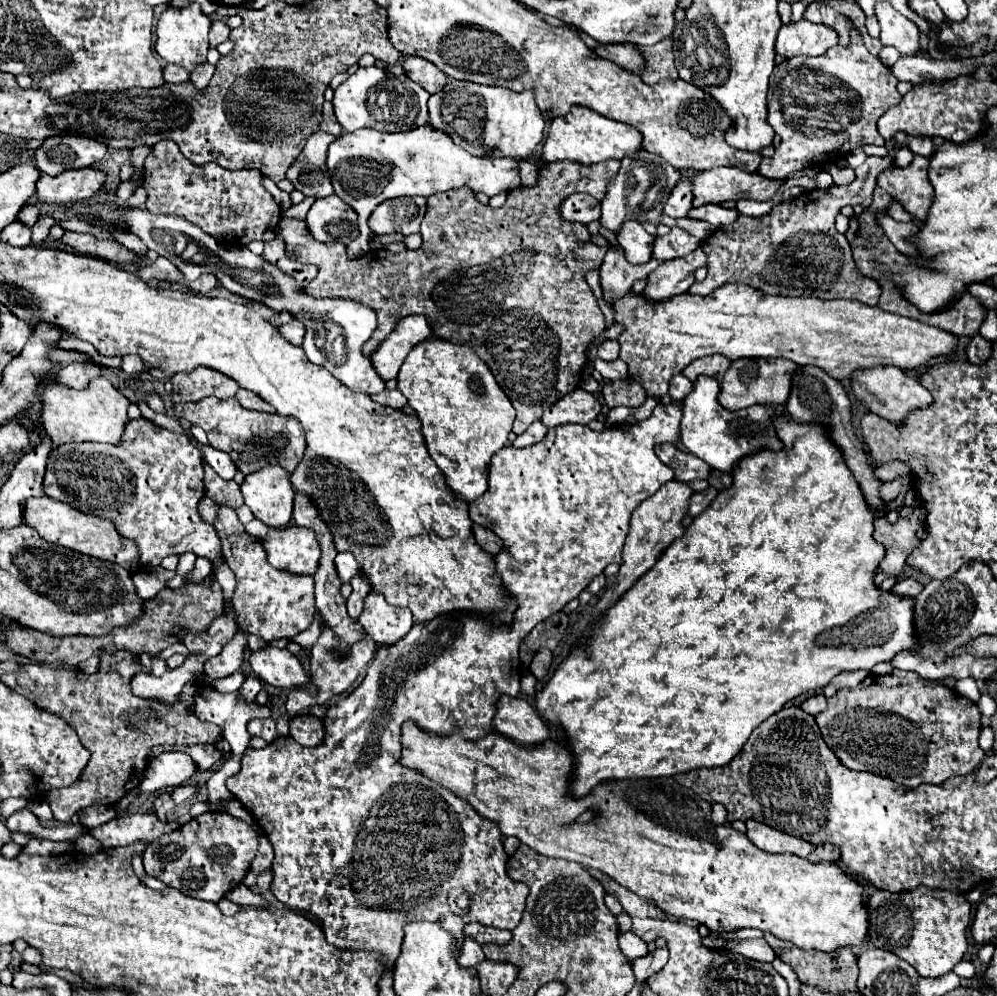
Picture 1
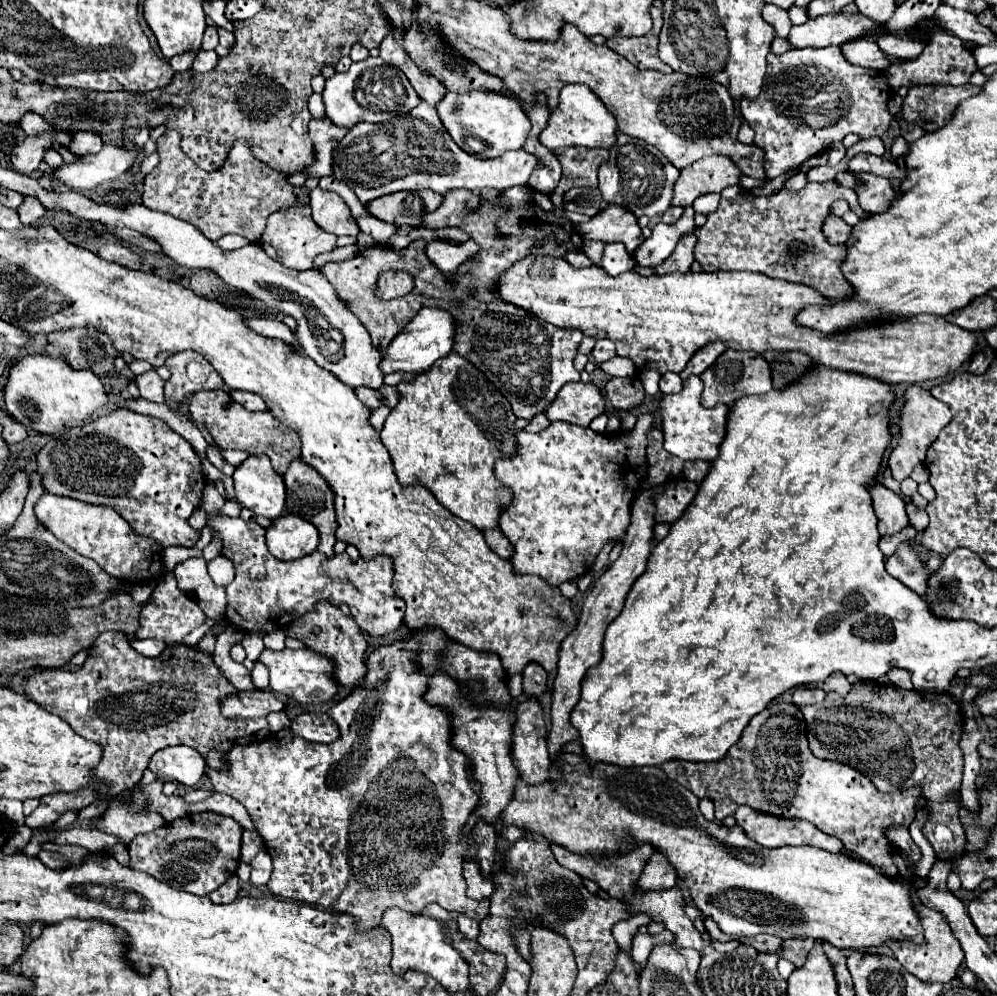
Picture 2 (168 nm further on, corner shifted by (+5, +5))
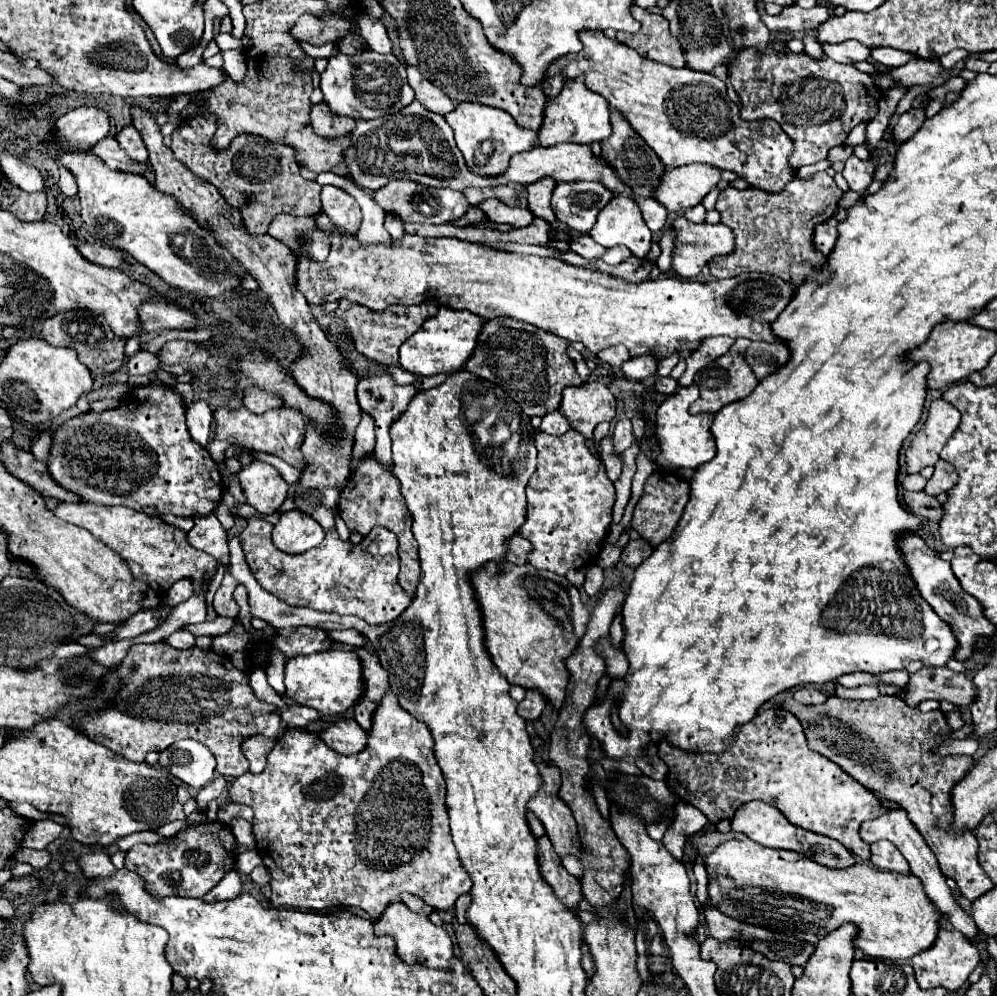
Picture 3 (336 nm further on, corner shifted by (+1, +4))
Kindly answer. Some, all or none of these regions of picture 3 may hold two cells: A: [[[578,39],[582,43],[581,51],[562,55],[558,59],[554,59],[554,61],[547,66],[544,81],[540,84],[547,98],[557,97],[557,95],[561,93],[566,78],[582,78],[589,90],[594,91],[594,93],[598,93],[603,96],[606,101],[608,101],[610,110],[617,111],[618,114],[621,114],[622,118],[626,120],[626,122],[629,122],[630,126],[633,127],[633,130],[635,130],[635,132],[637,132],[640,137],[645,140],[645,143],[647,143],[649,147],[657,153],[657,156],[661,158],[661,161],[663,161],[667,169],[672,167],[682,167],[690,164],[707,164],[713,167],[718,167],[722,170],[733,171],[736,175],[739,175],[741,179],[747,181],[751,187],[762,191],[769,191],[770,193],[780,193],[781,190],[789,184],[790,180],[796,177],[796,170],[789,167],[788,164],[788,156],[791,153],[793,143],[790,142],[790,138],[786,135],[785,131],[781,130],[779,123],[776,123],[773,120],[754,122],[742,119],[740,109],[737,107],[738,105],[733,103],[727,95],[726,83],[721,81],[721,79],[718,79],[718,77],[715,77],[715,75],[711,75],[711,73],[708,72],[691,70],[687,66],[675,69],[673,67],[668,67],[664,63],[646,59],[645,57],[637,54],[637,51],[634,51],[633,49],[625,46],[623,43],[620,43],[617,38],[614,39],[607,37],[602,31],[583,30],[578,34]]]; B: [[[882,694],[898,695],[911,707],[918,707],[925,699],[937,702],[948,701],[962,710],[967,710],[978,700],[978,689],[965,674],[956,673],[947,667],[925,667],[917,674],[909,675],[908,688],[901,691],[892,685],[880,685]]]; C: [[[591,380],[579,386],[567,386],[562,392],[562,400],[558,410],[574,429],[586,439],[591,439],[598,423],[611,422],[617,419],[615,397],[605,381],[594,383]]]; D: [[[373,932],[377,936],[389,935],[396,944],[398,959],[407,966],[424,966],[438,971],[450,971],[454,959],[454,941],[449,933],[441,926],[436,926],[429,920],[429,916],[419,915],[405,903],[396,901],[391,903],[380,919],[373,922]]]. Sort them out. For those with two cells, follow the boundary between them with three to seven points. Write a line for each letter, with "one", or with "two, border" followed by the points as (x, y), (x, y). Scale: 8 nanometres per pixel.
A: one
B: one
C: one
D: one

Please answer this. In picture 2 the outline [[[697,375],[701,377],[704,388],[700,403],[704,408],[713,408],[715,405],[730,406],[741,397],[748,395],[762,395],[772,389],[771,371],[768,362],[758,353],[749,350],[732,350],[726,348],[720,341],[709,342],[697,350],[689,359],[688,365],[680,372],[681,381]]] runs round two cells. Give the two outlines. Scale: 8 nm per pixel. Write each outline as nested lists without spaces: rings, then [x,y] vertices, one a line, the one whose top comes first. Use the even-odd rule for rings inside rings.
[[[720,341],[709,342],[708,345],[697,350],[696,354],[693,354],[693,357],[689,359],[688,365],[680,372],[681,381],[685,381],[694,375],[700,376],[705,373],[705,370],[708,370],[709,366],[713,365],[713,362],[716,362],[717,357],[720,357],[725,350],[725,344]]]
[[[726,348],[717,357],[716,362],[709,366],[705,373],[700,375],[704,388],[700,403],[704,408],[713,408],[715,405],[730,406],[741,397],[748,395],[762,395],[772,389],[771,371],[768,362],[758,353],[749,350],[732,350]]]

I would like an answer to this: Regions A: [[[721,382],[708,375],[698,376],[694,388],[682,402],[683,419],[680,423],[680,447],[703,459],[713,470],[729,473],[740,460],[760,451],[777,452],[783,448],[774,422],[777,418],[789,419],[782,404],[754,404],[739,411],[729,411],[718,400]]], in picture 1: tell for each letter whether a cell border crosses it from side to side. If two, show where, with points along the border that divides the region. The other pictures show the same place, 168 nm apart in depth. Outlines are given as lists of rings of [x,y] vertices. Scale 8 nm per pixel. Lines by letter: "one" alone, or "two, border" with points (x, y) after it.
A: one

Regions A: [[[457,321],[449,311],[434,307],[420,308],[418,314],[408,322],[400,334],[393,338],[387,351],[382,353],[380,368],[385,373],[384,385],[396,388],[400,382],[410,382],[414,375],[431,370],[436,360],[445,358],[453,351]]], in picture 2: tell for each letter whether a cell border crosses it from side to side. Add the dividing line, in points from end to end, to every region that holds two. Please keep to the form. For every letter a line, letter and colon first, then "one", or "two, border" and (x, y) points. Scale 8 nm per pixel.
A: two, border (386, 374), (396, 371), (408, 371), (414, 374)

